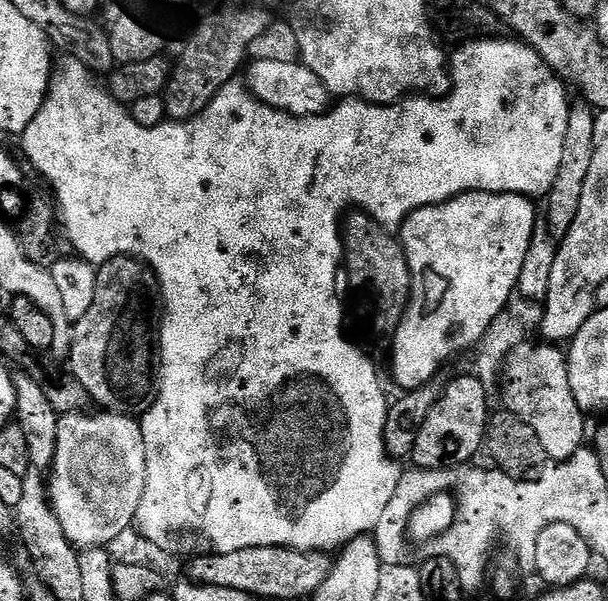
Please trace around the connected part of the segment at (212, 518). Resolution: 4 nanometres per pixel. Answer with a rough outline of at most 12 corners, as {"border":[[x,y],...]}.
{"border":[[526,43],[450,94],[145,127],[66,57],[20,136],[158,279],[134,527],[341,548],[403,468],[340,224],[549,196]]}

